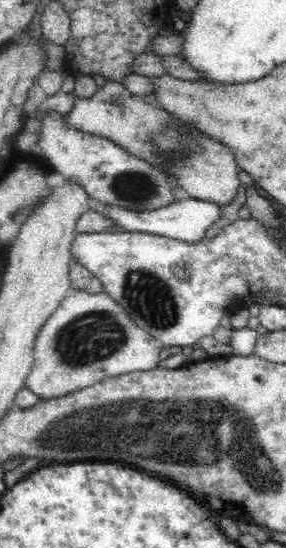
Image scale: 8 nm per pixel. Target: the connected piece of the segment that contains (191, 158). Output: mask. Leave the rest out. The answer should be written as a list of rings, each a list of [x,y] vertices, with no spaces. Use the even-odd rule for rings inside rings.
[[[198,136],[198,148],[186,154],[184,164],[177,168],[178,178],[188,197],[216,203],[220,206],[230,204],[236,196],[239,182],[237,161],[228,147],[208,136]]]

